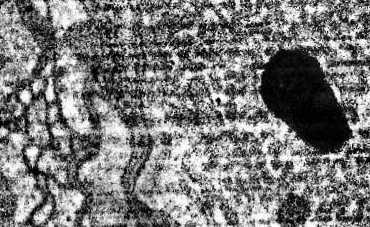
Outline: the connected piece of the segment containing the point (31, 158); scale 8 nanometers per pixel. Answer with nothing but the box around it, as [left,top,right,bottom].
[25,96,51,170]

